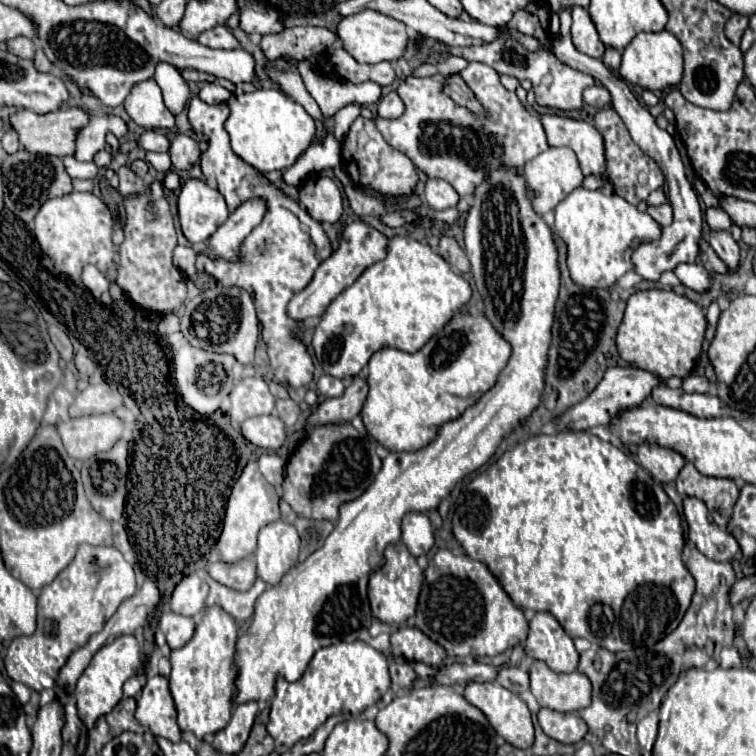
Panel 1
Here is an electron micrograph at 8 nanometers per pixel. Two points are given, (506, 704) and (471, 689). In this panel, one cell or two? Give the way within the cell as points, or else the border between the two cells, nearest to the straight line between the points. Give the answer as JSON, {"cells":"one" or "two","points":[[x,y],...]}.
{"cells":"one","points":[[495,713]]}

